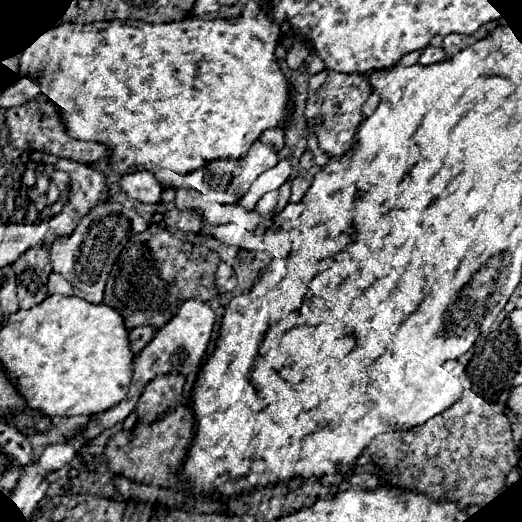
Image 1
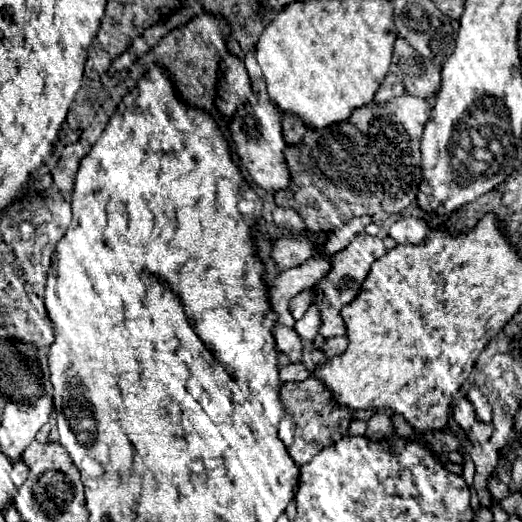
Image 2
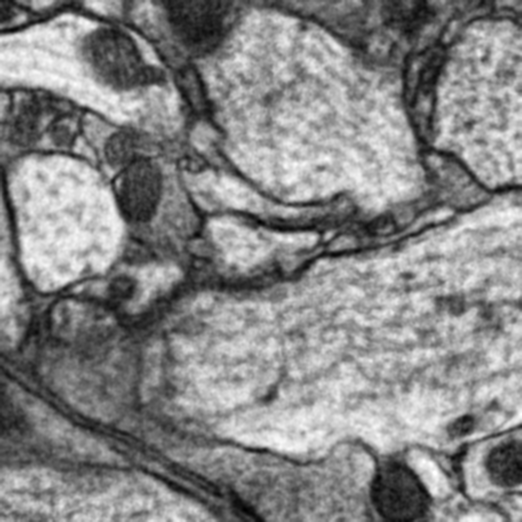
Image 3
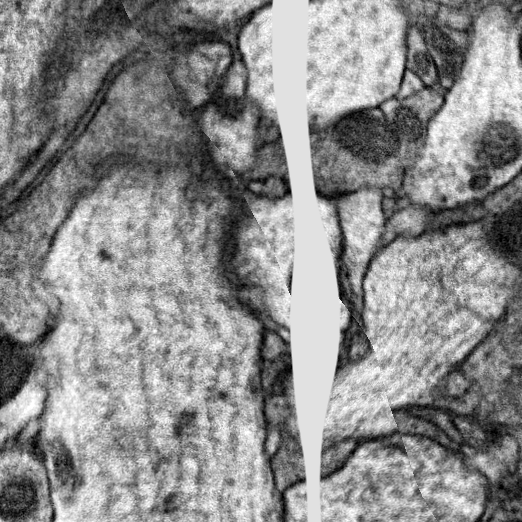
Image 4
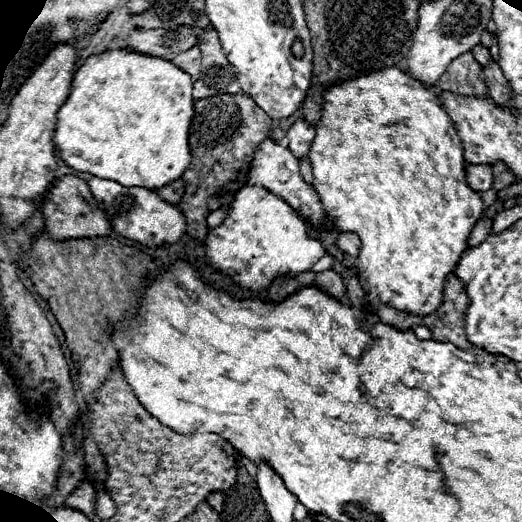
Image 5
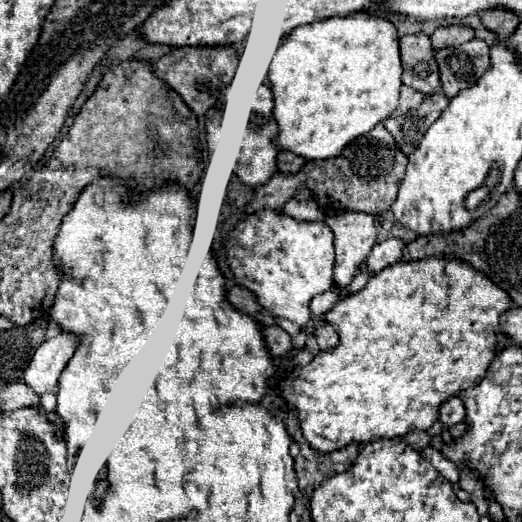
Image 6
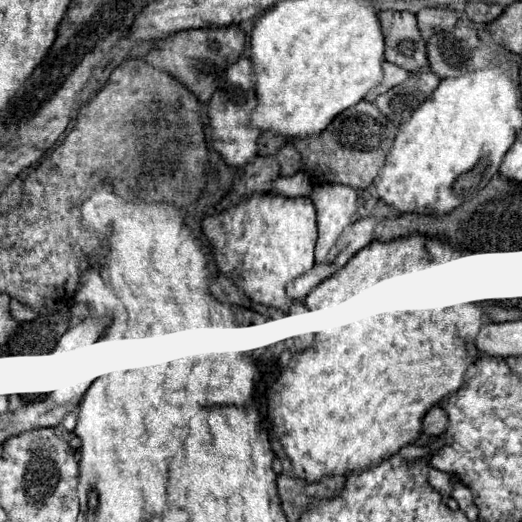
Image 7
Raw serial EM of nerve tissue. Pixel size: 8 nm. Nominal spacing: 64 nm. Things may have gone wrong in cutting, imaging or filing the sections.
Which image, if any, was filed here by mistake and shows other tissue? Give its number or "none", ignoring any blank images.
none

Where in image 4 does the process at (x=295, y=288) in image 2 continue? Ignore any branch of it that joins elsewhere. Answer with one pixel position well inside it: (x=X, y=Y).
(x=254, y=297)

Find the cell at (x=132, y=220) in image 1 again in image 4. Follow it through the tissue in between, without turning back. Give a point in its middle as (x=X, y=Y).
(x=408, y=118)

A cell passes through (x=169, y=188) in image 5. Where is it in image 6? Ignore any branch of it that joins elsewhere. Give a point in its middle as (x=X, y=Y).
(x=288, y=163)

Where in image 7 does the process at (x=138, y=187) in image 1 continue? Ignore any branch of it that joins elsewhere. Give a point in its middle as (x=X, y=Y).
(x=357, y=236)

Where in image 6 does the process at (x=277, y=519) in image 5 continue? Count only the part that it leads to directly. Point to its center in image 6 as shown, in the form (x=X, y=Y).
(x=42, y=375)

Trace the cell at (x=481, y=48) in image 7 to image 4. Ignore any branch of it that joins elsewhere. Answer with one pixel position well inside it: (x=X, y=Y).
(x=446, y=47)

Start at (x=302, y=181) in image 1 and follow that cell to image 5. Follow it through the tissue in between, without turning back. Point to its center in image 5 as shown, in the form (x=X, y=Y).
(x=330, y=280)

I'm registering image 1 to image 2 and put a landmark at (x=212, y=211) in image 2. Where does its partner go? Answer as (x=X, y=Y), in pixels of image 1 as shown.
(x=268, y=331)

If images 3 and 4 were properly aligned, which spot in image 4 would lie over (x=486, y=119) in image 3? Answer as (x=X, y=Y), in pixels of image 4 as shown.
(x=373, y=504)

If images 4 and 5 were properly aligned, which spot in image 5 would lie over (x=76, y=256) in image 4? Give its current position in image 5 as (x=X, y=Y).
(x=174, y=400)

